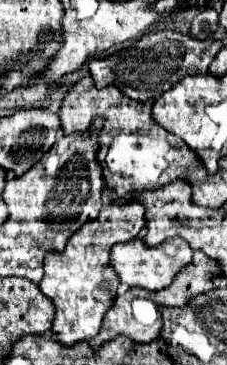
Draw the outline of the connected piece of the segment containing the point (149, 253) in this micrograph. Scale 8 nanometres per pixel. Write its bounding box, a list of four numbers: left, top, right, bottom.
[112,238,192,290]

